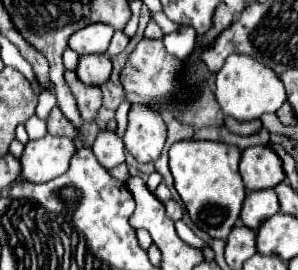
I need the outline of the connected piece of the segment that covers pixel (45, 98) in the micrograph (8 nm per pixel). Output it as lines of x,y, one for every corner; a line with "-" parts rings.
51,91
39,93
39,105
37,105
37,111
35,111
39,115
39,119
47,121
49,119
49,111
55,107
55,103
57,103
57,99
55,99
55,95

